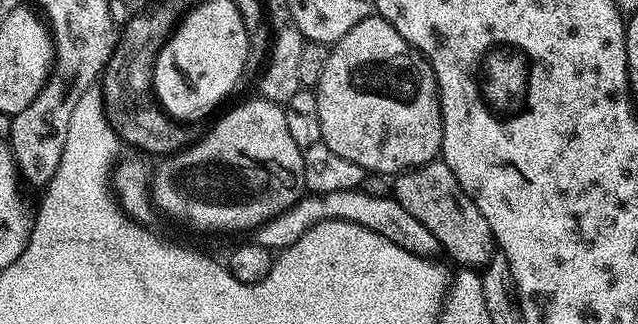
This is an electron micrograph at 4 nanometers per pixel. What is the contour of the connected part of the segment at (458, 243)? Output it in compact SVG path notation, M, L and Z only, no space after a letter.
M437 158L419 168L399 173L395 180L396 185L390 189L391 195L402 207L410 210L410 214L414 214L414 218L418 218L418 222L430 230L430 234L434 234L437 245L441 249L445 248L457 260L457 265L486 264L494 250L492 231L486 218L482 218L482 210L478 210L462 186L458 186L458 178L454 178L454 170L450 170L450 166Z

